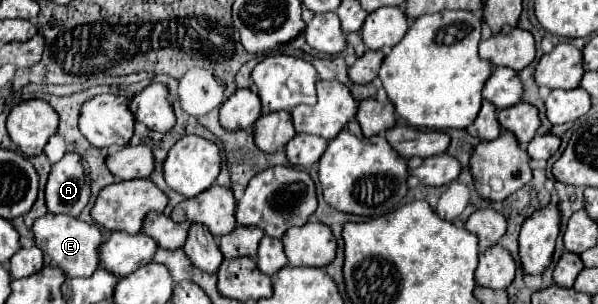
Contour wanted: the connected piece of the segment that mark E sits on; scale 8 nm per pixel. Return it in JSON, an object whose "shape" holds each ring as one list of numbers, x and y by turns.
{"shape":[[45,214,33,224,35,244,45,254,45,266,63,270,69,278,91,276,99,268,99,246,103,244,103,234,97,224,87,224,73,216]]}

